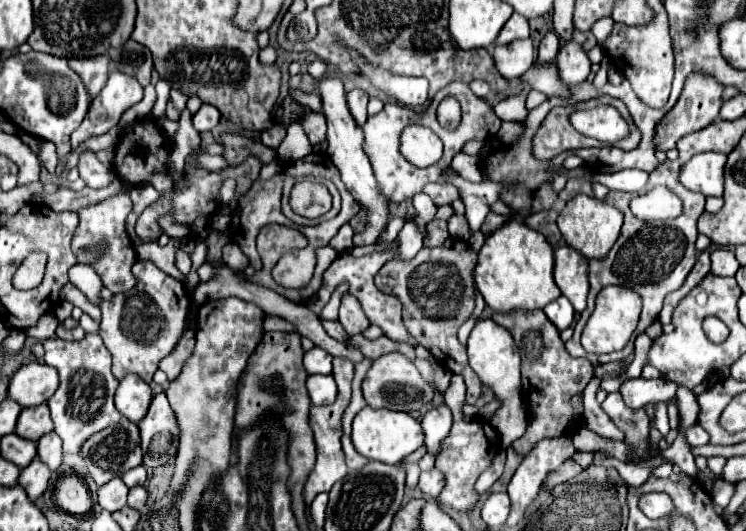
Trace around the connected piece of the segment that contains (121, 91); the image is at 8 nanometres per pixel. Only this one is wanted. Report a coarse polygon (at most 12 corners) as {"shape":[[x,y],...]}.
{"shape":[[114,70],[72,134],[72,152],[84,140],[114,128],[140,100],[134,76]]}

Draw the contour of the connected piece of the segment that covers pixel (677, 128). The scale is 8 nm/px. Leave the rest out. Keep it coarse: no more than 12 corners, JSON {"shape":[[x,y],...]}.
{"shape":[[690,76],[678,104],[656,124],[654,148],[668,152],[720,114],[722,90]]}

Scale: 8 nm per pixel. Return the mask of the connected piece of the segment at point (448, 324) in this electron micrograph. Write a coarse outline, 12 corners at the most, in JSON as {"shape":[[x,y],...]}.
{"shape":[[462,240],[386,262],[376,284],[408,332],[466,378],[458,328],[474,308],[476,254]]}

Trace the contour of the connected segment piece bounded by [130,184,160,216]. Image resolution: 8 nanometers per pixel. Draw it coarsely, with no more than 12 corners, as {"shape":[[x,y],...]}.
{"shape":[[152,186],[132,188],[132,212],[138,216],[160,198]]}

